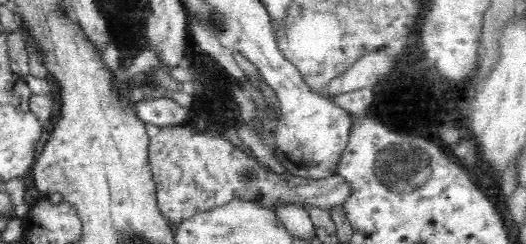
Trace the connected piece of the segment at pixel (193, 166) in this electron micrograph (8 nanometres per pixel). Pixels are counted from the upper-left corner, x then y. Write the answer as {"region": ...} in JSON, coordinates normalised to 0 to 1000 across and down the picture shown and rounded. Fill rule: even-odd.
{"region":[[[375,508],[321,516],[278,512],[283,553],[279,672],[297,758],[302,865],[329,934],[371,893],[375,877],[394,877],[409,852],[432,844],[439,828],[479,828],[525,869],[530,836],[557,836],[572,848],[603,848],[629,861],[652,844],[667,799],[667,770],[652,725],[633,721],[622,738],[587,738],[561,725],[542,705],[525,713],[517,680],[492,664],[456,582],[443,586],[432,557],[375,525]],[[481,689],[481,738],[464,738],[460,709]]]}

